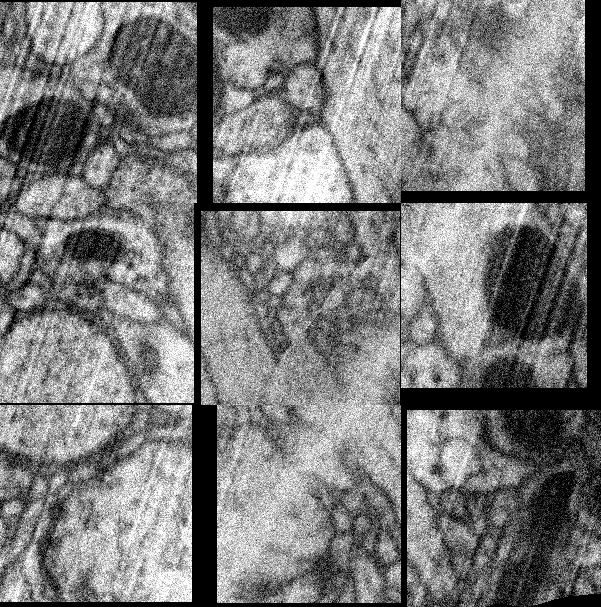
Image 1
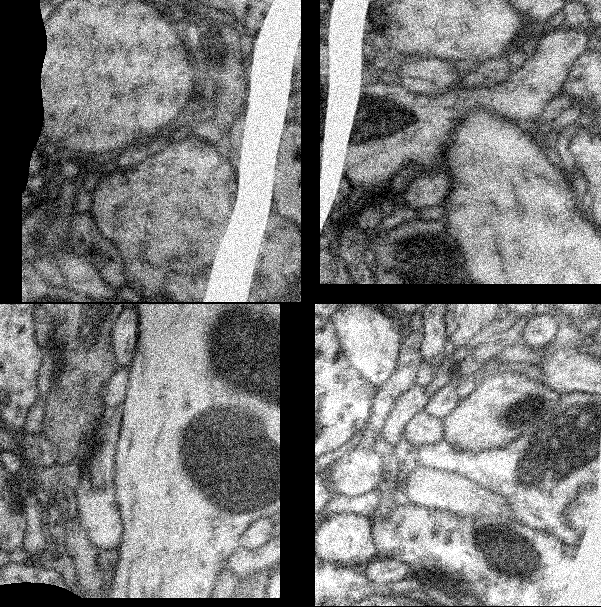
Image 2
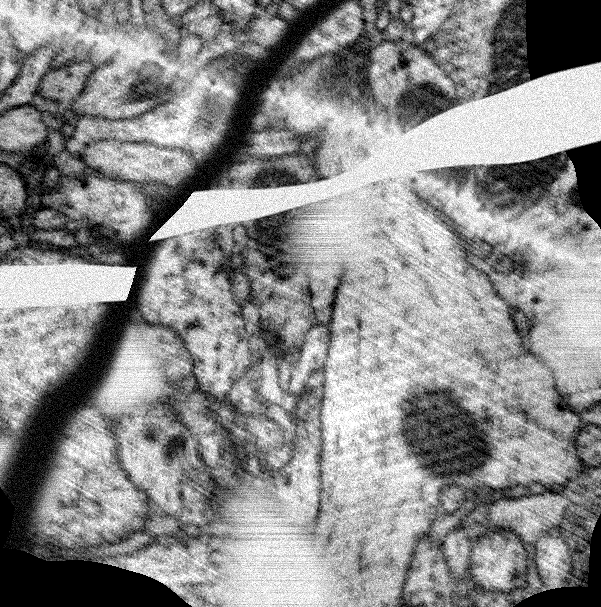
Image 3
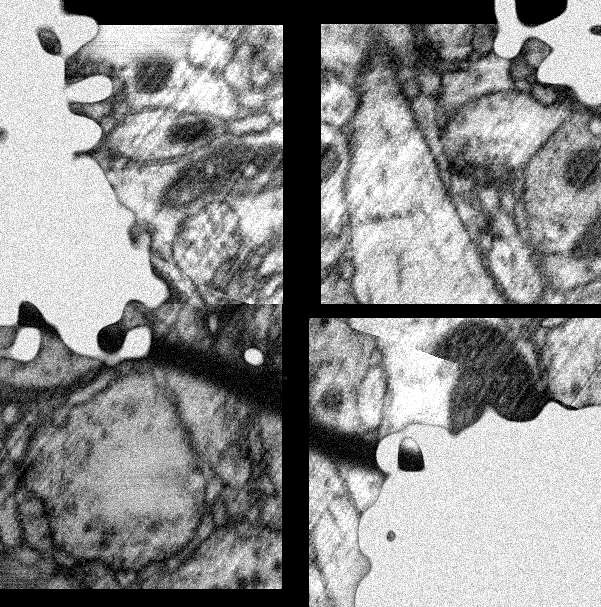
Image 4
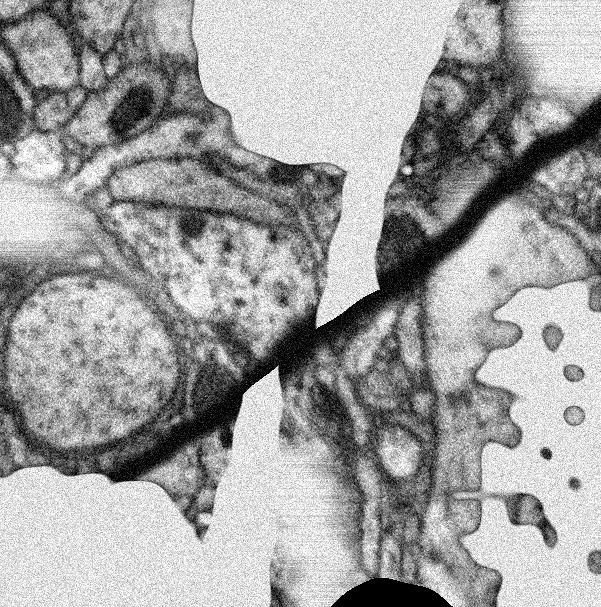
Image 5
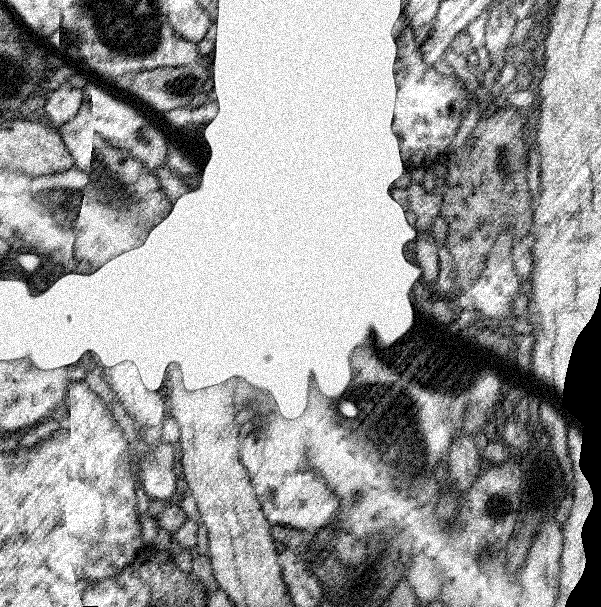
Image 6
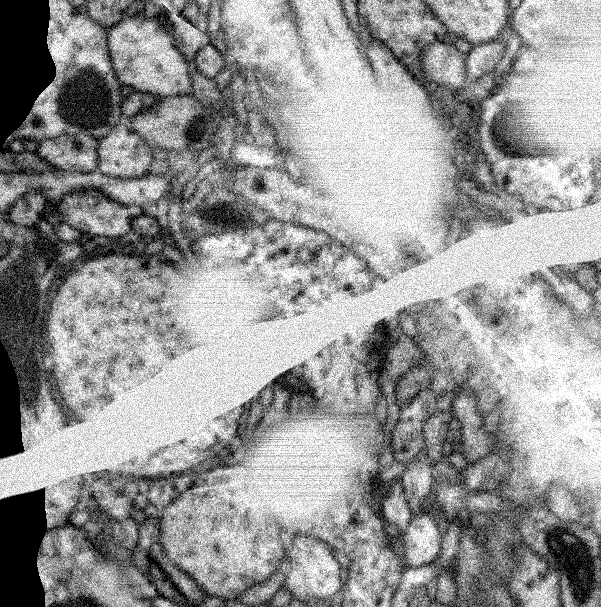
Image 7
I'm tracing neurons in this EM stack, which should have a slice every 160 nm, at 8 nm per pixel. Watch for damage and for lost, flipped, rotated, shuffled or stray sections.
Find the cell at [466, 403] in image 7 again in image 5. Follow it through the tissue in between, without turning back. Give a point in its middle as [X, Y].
[410, 337]

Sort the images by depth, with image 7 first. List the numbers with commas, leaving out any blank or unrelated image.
7, 5, 3, 2, 4, 6, 1

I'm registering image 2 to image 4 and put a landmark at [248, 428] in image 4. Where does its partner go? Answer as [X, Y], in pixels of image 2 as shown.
[15, 491]

